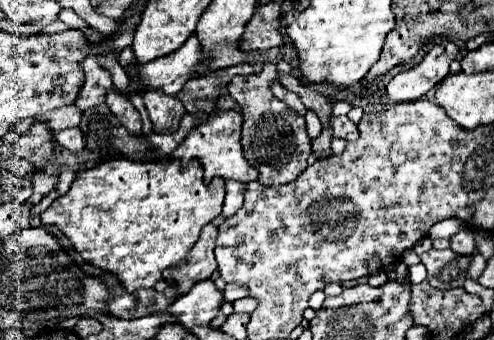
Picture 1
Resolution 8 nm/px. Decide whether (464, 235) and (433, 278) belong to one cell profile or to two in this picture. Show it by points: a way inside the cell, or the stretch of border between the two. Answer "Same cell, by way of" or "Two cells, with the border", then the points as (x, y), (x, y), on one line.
Two cells, with the border (450, 248), (451, 250), (453, 250), (453, 252), (456, 252), (458, 255), (474, 254)

